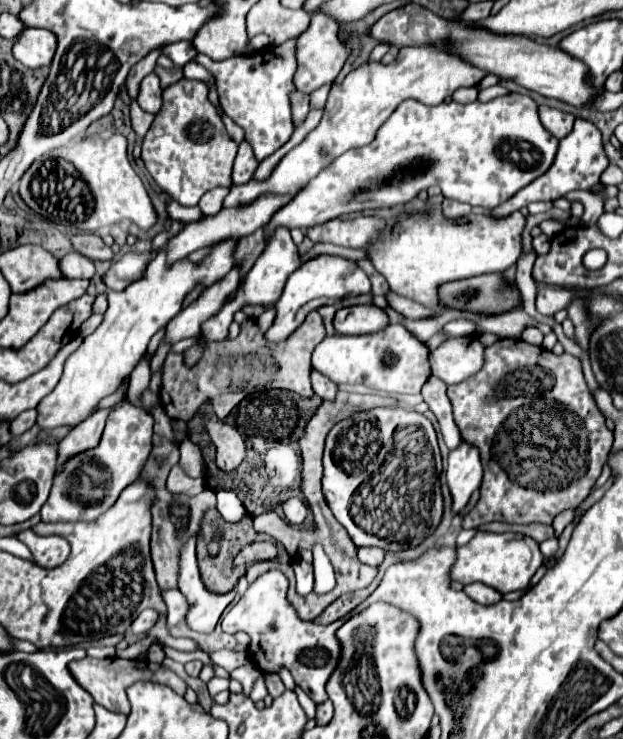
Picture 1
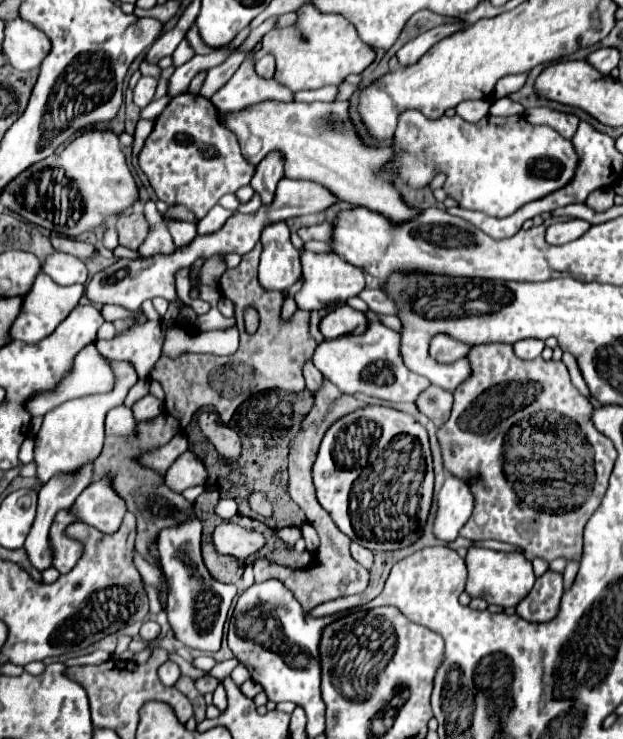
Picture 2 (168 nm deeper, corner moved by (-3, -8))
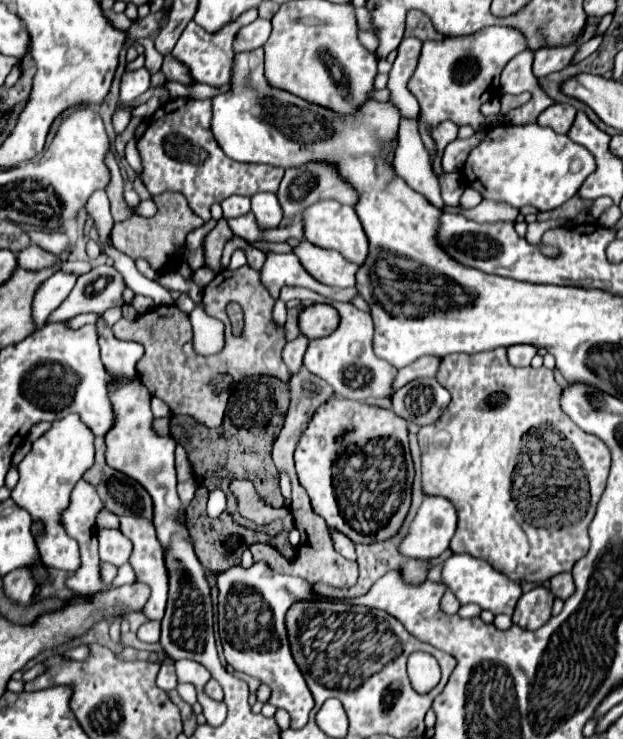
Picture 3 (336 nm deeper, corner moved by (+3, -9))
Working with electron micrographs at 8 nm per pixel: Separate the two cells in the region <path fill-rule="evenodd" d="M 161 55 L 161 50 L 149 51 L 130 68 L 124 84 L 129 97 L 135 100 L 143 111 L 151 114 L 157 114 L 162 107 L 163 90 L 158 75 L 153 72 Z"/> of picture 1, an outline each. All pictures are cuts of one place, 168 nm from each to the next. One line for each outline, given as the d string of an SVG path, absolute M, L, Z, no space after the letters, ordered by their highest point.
M161 50L149 51L145 57L142 57L130 68L124 85L126 85L128 95L132 100L138 96L140 82L146 75L153 73L161 55L163 55Z
M149 73L140 82L138 96L135 101L143 111L157 114L162 107L162 93L160 79L156 73Z

